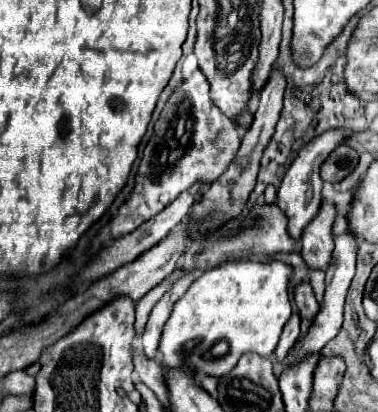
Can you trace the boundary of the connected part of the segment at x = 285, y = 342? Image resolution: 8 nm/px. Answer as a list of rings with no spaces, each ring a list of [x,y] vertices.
[[[293,313],[287,321],[287,325],[283,327],[283,333],[281,333],[281,341],[275,349],[275,357],[277,357],[277,363],[275,363],[275,371],[279,371],[279,365],[281,365],[281,359],[287,355],[287,351],[295,345],[297,337],[301,333],[301,317],[297,313]]]

